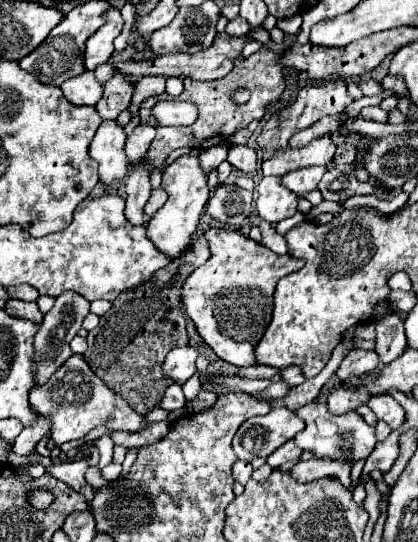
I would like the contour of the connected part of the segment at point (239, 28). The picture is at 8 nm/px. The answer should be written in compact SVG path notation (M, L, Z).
M236 17L236 19L232 19L230 23L228 23L228 27L226 27L226 33L228 35L232 35L232 37L242 37L242 35L246 35L250 31L250 25L248 25L248 21L244 19L244 17Z

